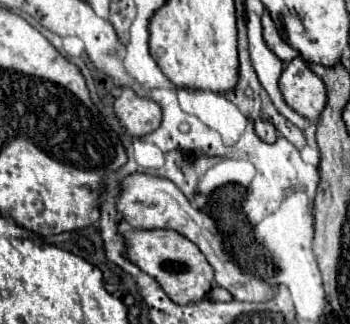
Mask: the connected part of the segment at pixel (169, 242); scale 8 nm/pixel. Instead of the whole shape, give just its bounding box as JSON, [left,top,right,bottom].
[123,229,213,305]

